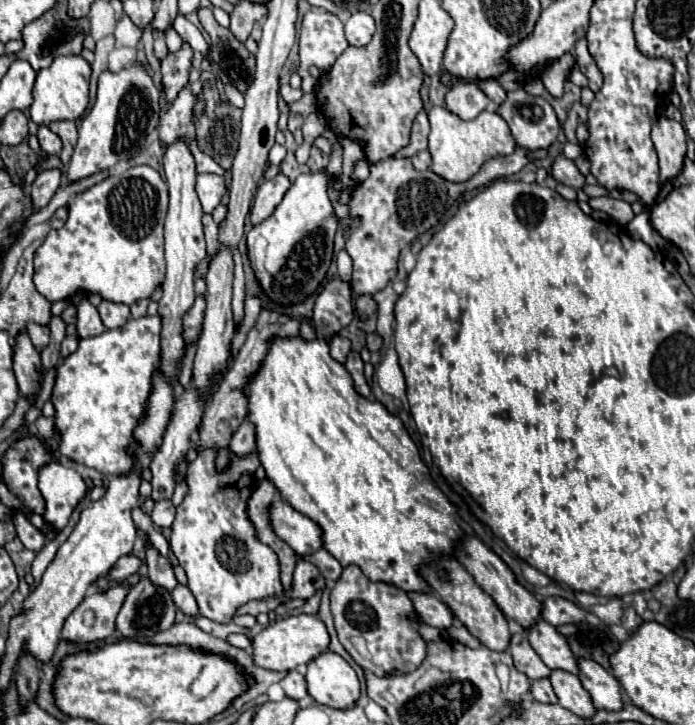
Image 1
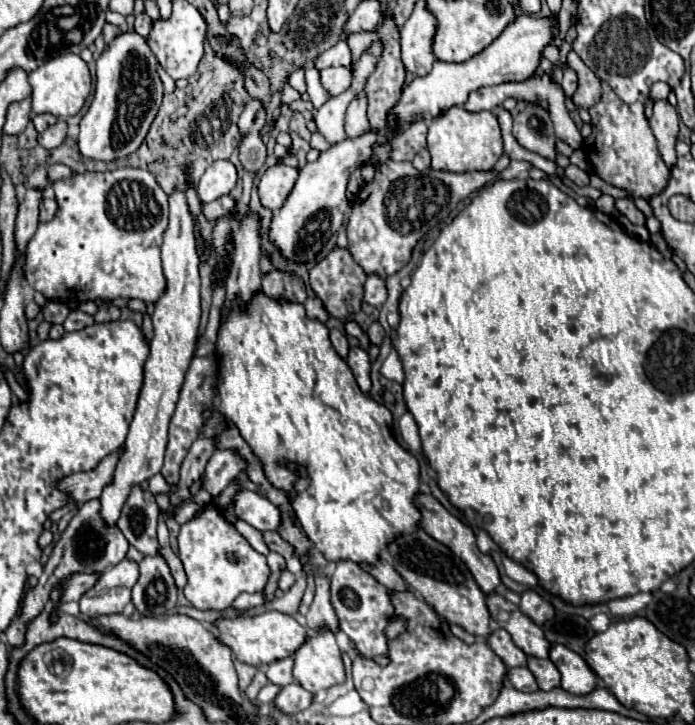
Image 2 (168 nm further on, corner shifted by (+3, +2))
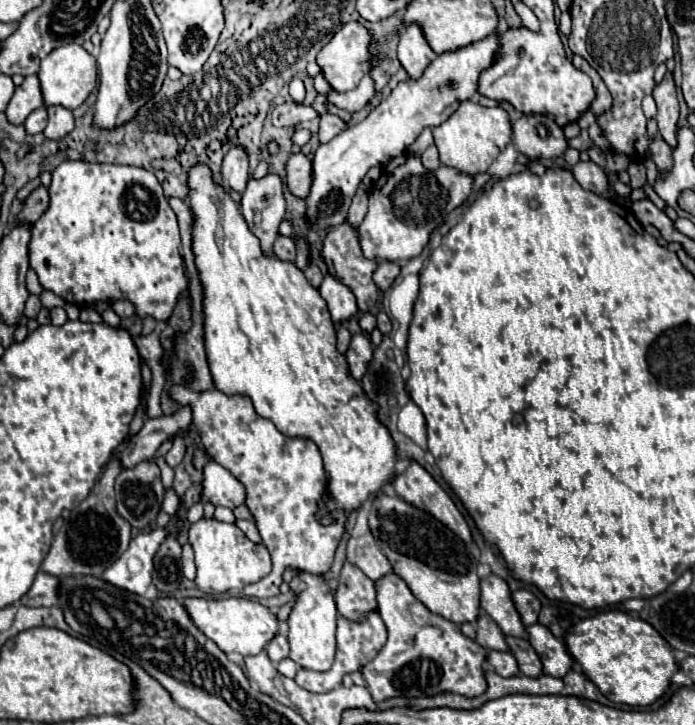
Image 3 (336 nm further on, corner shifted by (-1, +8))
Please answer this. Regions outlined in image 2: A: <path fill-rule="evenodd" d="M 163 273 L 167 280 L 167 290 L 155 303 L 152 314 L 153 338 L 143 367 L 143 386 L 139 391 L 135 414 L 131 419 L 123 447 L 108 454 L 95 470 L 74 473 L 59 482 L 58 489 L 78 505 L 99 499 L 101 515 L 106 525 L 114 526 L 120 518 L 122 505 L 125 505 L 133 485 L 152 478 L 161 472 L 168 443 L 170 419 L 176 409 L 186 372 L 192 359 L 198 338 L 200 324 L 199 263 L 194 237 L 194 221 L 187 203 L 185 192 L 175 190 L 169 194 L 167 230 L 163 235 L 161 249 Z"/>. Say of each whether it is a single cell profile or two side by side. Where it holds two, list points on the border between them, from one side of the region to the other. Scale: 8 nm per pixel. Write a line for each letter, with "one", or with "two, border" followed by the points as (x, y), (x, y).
A: two, border (123, 447), (110, 482), (103, 489), (99, 498)

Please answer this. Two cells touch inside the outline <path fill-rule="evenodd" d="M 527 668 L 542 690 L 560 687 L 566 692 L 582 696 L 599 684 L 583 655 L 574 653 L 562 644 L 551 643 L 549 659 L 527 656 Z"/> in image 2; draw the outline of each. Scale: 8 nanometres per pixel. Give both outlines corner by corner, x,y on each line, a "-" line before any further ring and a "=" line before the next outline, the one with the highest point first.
551,643
549,660
557,666
560,673
560,688
582,696
594,690
599,684
597,676
590,670
583,655
574,653
570,648
562,644
=
527,656
527,668
542,690
553,690
560,686
560,673
557,666
549,659

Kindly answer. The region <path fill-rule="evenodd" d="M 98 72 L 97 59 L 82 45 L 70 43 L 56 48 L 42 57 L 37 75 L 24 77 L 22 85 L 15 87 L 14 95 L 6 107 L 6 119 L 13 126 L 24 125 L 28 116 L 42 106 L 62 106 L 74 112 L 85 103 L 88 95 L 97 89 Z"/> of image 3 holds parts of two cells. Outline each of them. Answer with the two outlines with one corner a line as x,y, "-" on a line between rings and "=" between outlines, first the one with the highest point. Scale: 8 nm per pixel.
65,44
42,57
37,78
45,107
62,106
73,112
79,109
88,95
97,89
98,72
97,59
79,44
=
37,75
26,76
22,85
15,87
14,95
6,107
6,119
13,126
24,125
28,116
42,106
45,104

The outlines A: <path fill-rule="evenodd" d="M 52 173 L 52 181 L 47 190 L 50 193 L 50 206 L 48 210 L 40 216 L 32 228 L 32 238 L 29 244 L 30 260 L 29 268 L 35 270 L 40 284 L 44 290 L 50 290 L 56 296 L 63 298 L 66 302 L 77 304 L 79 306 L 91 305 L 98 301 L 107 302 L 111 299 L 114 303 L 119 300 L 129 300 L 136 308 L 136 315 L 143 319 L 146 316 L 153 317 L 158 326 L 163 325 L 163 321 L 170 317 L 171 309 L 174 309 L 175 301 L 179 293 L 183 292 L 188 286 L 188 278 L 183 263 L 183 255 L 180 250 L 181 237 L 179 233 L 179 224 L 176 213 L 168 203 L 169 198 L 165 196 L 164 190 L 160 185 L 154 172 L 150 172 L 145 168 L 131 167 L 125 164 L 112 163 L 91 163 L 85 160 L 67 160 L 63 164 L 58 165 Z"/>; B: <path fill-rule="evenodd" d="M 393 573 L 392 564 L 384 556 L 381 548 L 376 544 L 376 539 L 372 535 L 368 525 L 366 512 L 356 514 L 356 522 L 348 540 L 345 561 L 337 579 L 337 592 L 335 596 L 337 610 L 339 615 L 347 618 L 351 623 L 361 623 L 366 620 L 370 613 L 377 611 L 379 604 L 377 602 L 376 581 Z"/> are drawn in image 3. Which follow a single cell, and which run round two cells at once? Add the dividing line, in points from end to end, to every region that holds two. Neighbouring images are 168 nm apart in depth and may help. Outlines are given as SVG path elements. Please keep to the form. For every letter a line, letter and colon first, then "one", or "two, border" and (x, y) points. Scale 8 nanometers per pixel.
A: one
B: two, border (345, 561), (348, 560), (357, 565), (374, 582)

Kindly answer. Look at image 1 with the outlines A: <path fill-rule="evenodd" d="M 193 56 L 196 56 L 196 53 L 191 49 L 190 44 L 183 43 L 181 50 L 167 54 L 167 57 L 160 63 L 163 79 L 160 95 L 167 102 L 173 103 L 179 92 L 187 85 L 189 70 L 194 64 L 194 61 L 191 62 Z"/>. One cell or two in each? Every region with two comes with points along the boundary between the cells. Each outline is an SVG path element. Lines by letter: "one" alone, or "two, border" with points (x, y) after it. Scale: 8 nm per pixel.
A: one

